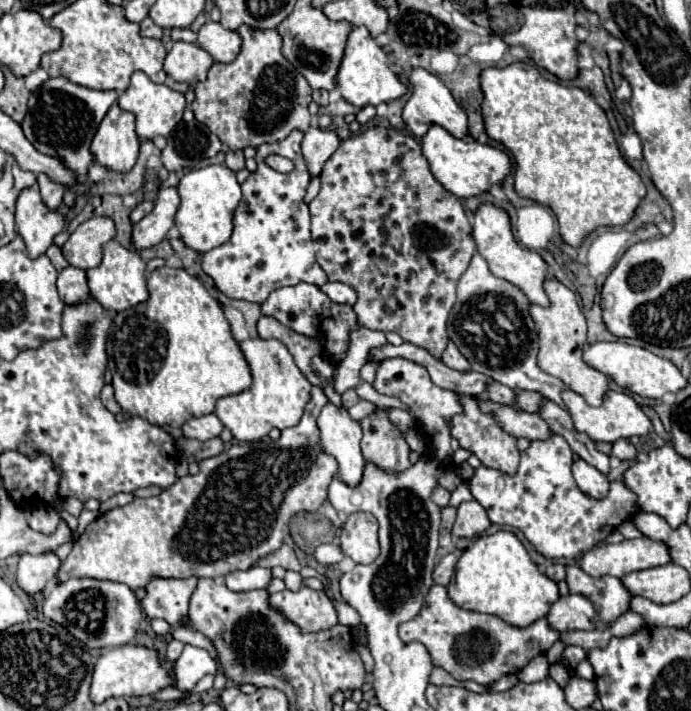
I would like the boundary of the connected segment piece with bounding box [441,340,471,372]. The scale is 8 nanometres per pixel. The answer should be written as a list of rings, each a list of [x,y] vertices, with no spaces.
[[[451,340],[447,342],[447,348],[445,348],[445,352],[443,352],[441,360],[443,360],[449,368],[455,368],[455,370],[465,370],[465,372],[469,372],[469,370],[471,370],[469,362],[465,360],[465,356],[457,350],[457,346],[455,346]]]

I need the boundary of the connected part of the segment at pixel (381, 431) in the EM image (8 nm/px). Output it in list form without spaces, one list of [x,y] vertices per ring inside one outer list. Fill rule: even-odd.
[[[377,406],[359,424],[363,430],[361,448],[365,460],[391,472],[411,466],[409,444],[405,442],[403,432],[389,420],[389,408]]]

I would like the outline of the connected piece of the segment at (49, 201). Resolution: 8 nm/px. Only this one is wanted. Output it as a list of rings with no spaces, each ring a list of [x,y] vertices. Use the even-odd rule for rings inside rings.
[[[39,176],[39,190],[41,190],[41,196],[45,198],[45,204],[55,210],[61,202],[63,202],[63,194],[69,190],[65,184],[55,184],[53,180],[49,180],[47,176]]]

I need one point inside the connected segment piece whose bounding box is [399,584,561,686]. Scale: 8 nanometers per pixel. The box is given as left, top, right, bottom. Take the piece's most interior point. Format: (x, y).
(471, 646)

